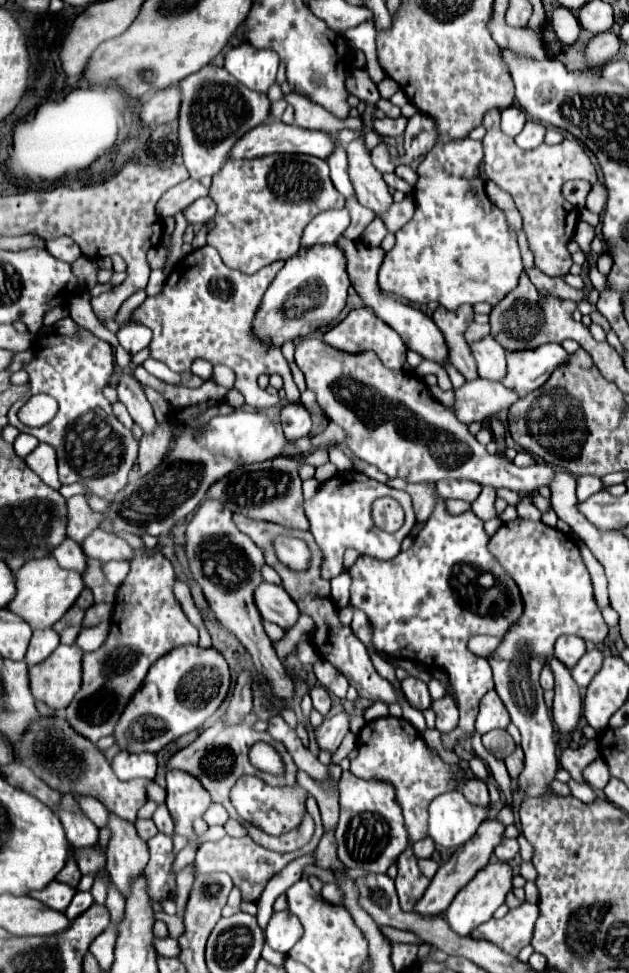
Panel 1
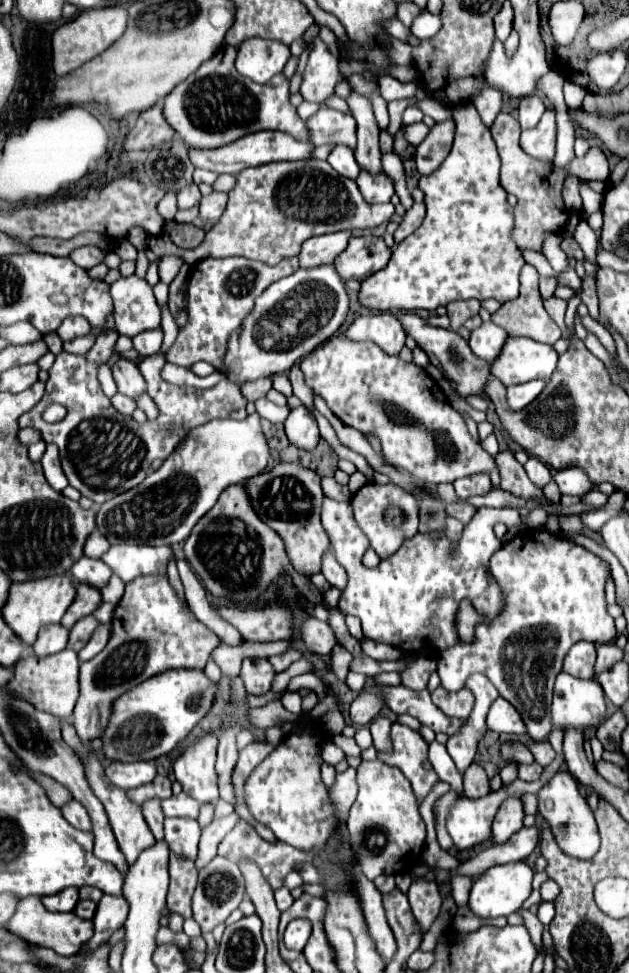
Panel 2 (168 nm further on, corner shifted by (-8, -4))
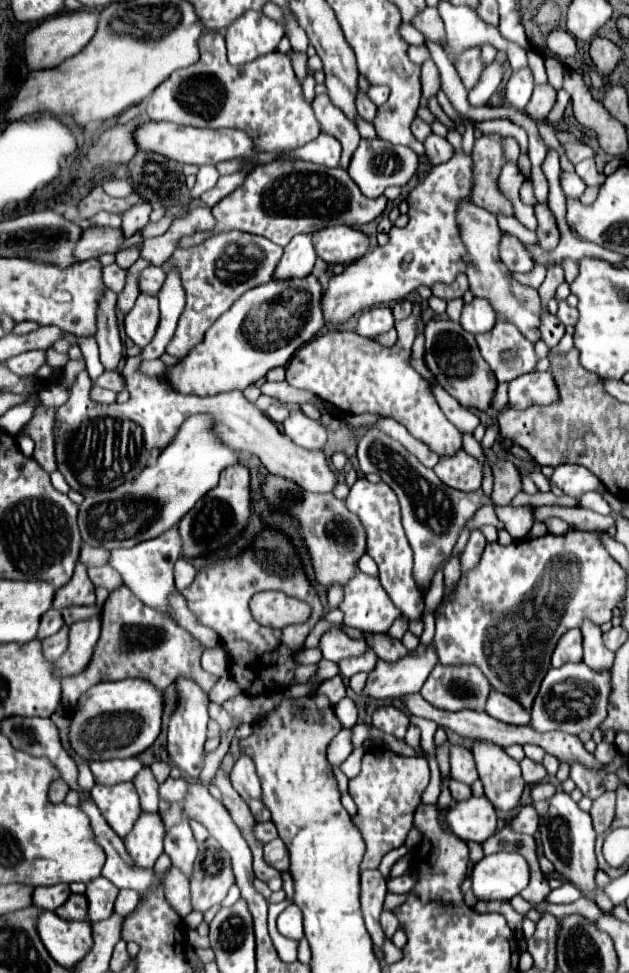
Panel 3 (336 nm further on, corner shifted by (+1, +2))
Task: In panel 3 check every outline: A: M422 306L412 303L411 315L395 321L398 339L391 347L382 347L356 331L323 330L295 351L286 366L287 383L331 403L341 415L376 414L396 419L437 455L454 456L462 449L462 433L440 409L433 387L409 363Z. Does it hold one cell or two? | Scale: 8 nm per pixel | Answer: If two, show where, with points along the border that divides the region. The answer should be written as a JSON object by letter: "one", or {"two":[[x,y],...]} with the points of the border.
{"A":"one"}

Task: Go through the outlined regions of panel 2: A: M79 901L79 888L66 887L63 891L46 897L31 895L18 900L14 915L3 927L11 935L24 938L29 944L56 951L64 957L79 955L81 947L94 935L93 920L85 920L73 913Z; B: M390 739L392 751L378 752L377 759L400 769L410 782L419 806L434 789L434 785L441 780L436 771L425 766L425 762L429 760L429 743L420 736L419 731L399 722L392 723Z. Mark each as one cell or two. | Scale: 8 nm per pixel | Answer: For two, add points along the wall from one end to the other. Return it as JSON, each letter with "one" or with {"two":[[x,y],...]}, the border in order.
{"A":{"two":[[41,898],[41,902],[49,910],[72,912]]},"B":"one"}

